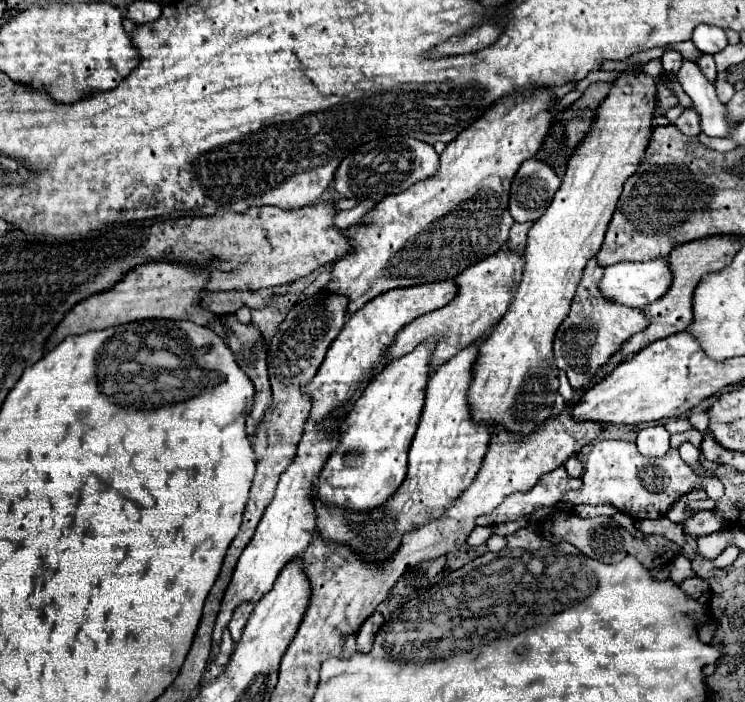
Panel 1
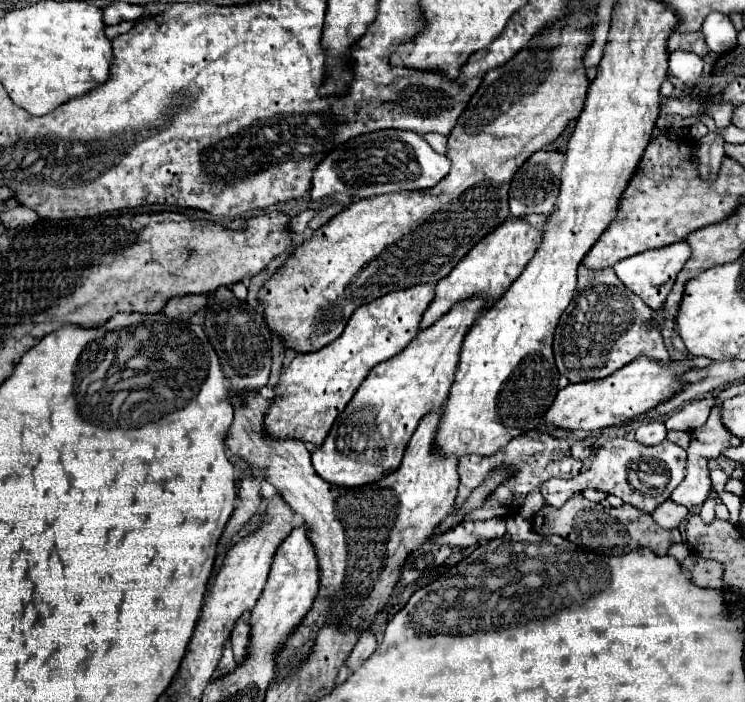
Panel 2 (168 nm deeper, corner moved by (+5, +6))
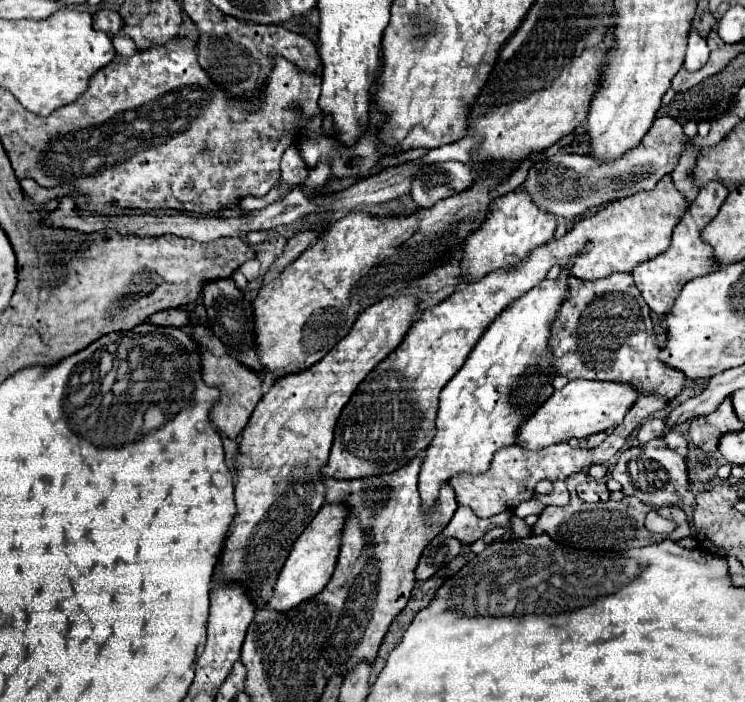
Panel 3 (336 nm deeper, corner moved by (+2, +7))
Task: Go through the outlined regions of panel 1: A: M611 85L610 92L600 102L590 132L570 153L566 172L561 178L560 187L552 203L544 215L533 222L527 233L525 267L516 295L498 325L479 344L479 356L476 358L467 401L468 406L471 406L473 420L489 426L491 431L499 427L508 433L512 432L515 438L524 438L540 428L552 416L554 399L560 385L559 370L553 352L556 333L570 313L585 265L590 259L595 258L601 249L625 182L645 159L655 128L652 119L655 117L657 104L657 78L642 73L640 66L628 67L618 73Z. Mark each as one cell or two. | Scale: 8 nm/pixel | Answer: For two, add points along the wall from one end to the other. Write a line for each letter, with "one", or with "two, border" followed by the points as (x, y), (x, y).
A: one

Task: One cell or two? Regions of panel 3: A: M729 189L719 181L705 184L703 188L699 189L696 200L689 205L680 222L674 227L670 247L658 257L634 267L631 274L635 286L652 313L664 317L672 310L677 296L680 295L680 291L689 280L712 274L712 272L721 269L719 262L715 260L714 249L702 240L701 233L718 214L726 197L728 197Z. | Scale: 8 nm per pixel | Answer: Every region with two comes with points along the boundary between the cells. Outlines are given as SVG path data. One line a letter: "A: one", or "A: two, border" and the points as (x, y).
A: one

